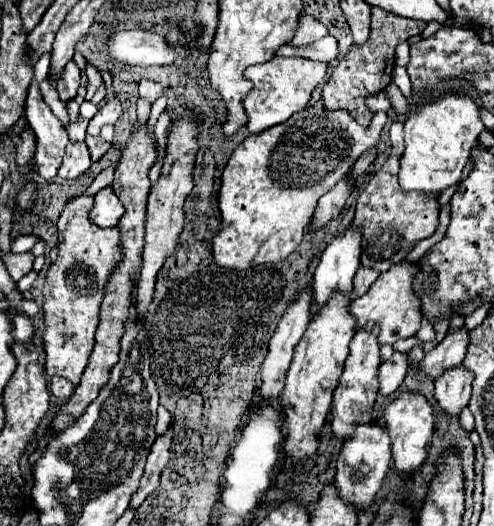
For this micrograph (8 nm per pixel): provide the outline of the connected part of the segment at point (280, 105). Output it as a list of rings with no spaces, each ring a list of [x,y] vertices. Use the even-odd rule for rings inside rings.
[[[271,58],[265,64],[255,64],[247,68],[245,76],[253,82],[251,92],[243,100],[243,108],[247,114],[247,130],[249,134],[259,134],[269,126],[277,126],[291,118],[295,112],[305,110],[311,98],[311,92],[323,82],[327,72],[325,62],[313,62],[307,58]]]

